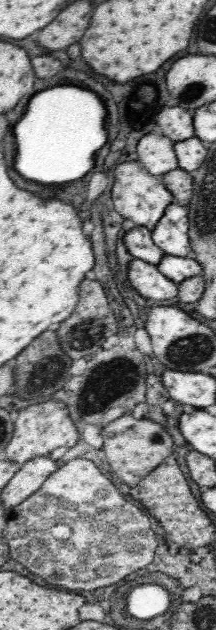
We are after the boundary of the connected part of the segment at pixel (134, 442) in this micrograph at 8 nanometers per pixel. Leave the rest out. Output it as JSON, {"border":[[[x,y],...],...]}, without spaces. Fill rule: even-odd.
{"border":[[[129,411],[102,428],[102,458],[105,463],[119,476],[121,482],[129,486],[137,486],[141,478],[145,478],[151,470],[155,470],[163,460],[173,452],[173,438],[165,426],[148,419],[135,419]]]}

